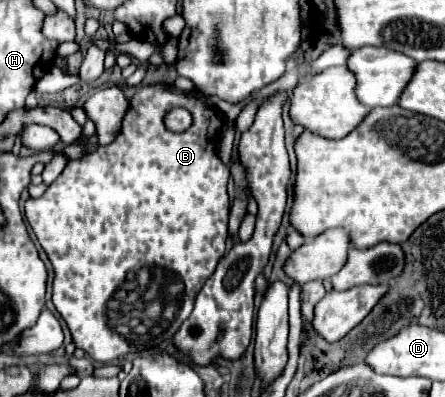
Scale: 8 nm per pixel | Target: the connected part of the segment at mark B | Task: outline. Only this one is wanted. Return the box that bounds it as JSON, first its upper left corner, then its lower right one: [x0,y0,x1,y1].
[26,83,230,363]

